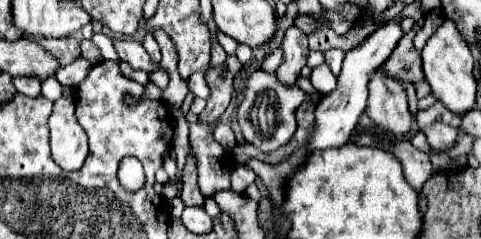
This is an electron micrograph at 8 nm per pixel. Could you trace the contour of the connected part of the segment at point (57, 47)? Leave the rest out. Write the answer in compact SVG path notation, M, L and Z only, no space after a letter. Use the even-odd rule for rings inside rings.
M61 37L61 39L31 39L31 41L45 47L45 51L49 51L57 59L57 63L61 63L61 67L73 63L79 57L79 39Z

